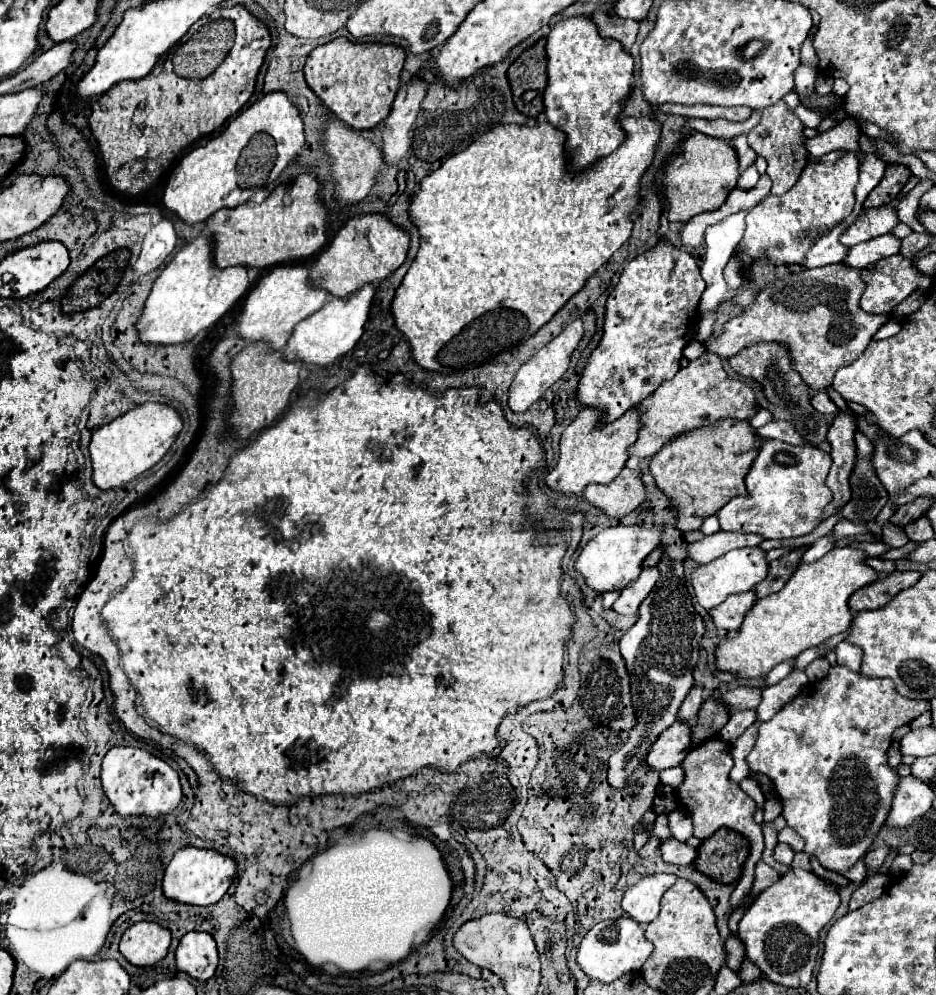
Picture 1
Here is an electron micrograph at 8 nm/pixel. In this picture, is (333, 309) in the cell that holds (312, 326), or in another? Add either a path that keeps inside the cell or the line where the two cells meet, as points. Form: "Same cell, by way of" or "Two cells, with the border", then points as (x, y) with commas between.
Same cell, by way of (326, 324)

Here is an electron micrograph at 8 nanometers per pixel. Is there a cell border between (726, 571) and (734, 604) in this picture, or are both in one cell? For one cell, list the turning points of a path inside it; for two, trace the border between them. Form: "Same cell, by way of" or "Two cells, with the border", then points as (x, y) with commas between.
Two cells, with the border (709, 612), (717, 607), (717, 605), (723, 603), (729, 595), (754, 590)

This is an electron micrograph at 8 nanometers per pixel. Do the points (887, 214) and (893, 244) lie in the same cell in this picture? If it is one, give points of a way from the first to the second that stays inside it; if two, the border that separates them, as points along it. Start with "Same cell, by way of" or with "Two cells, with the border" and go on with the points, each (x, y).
Two cells, with the border (848, 248), (854, 247), (859, 243), (864, 243), (865, 241), (870, 241), (875, 237), (880, 237), (886, 235), (887, 233), (892, 233)

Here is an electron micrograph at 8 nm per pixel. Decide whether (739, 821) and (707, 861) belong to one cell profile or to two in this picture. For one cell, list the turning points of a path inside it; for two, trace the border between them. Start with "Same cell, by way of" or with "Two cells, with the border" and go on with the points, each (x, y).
Two cells, with the border (703, 841), (711, 838), (723, 827), (728, 827), (733, 829), (733, 831), (737, 831), (737, 833), (741, 833), (749, 841)

